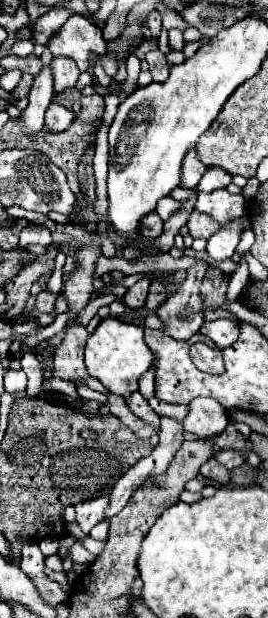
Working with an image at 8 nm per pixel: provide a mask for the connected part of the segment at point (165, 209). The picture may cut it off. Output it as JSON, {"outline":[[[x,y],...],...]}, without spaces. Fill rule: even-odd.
{"outline":[[[162,198],[160,202],[158,202],[158,206],[156,206],[156,214],[166,222],[174,212],[178,212],[180,210],[180,202],[176,202],[176,200],[172,200],[172,198]]]}

